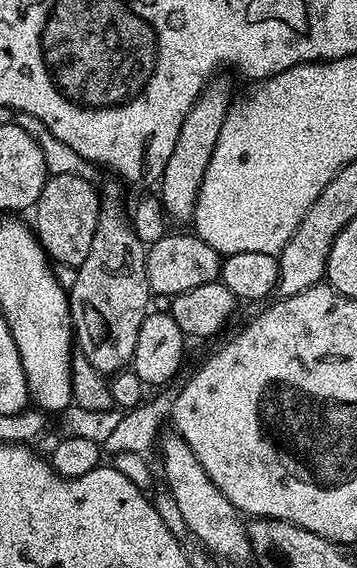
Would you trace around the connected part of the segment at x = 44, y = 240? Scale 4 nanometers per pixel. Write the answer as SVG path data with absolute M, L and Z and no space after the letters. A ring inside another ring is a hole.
M52 174L45 179L34 209L36 215L34 231L44 251L56 264L65 264L77 269L82 262L86 262L86 254L90 254L90 242L94 242L94 230L98 226L100 213L100 192L96 186L93 181L74 174Z

